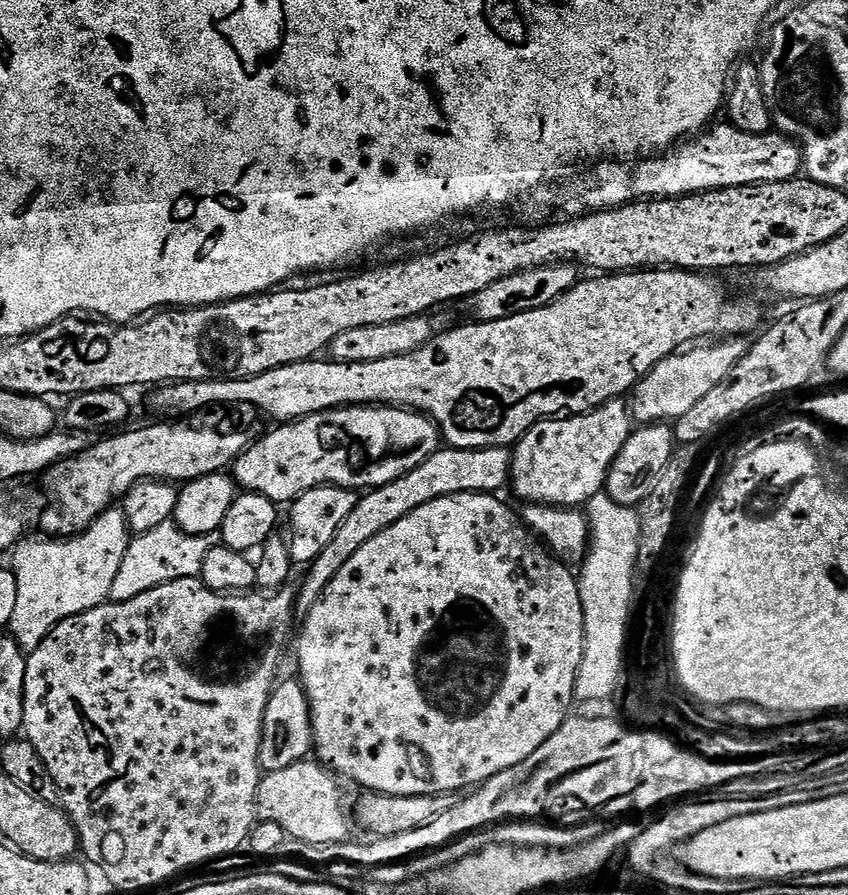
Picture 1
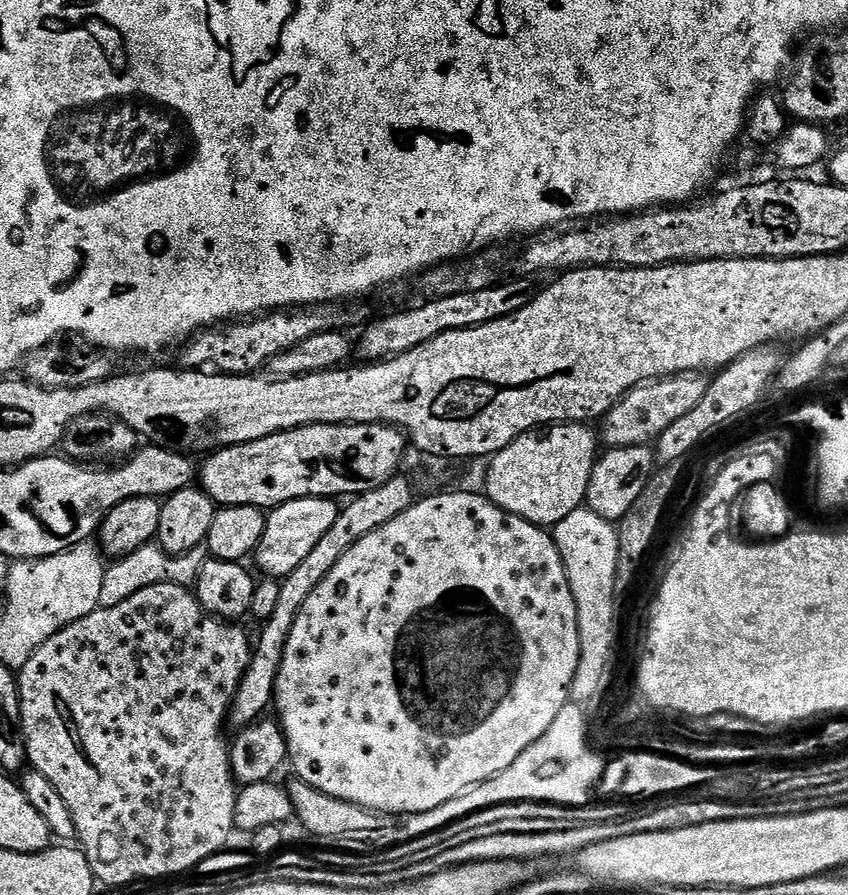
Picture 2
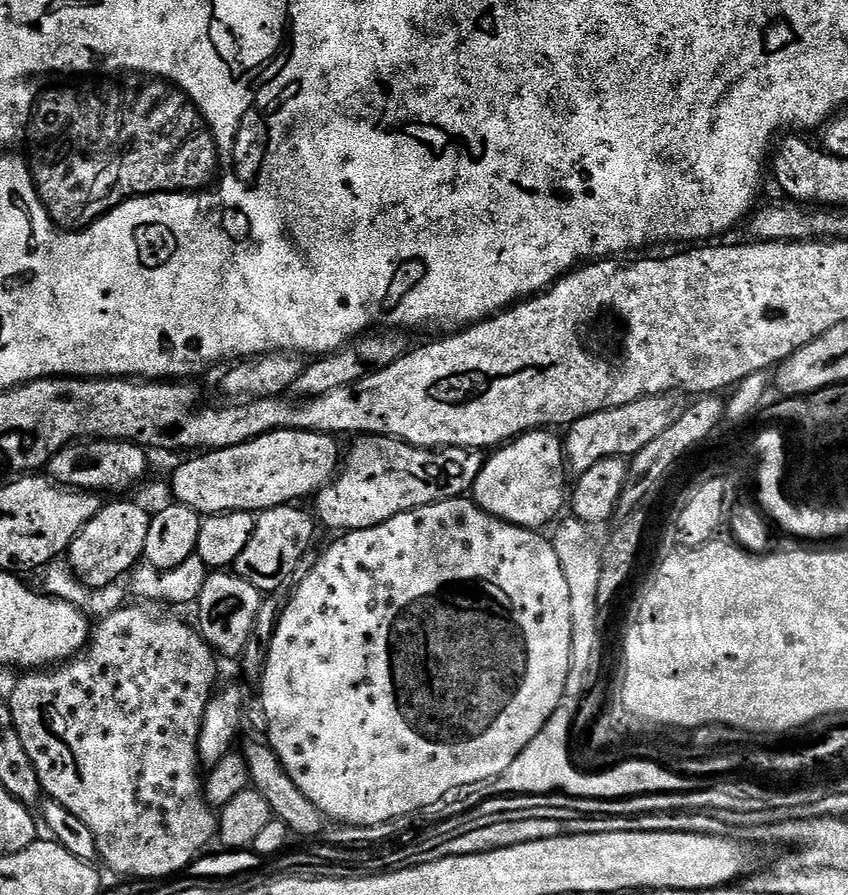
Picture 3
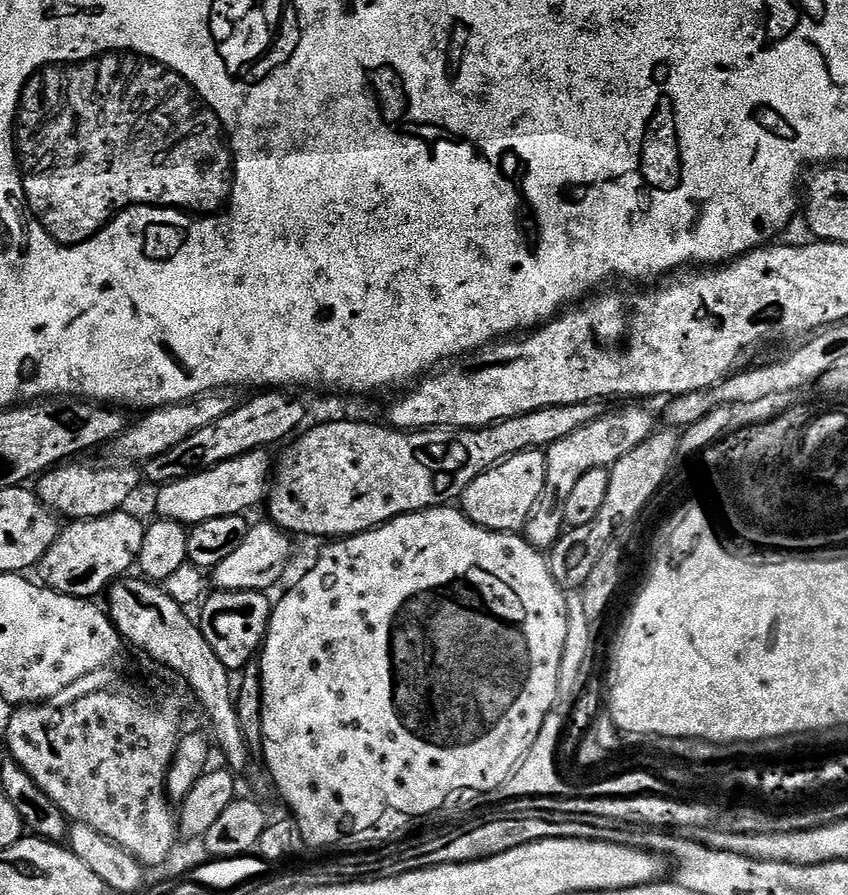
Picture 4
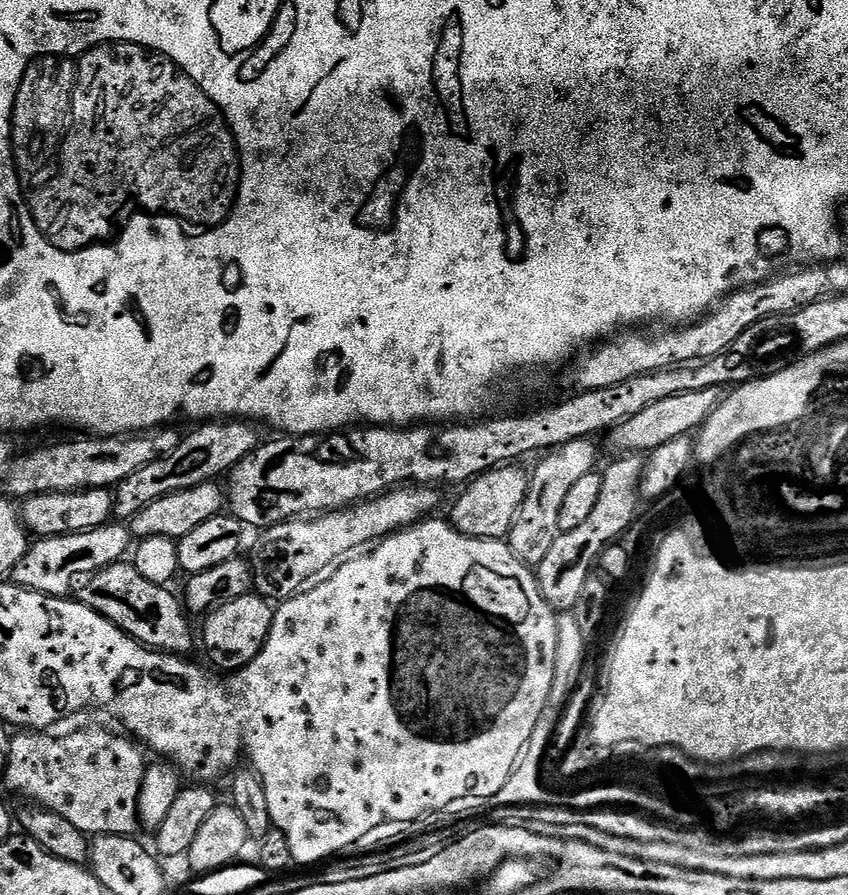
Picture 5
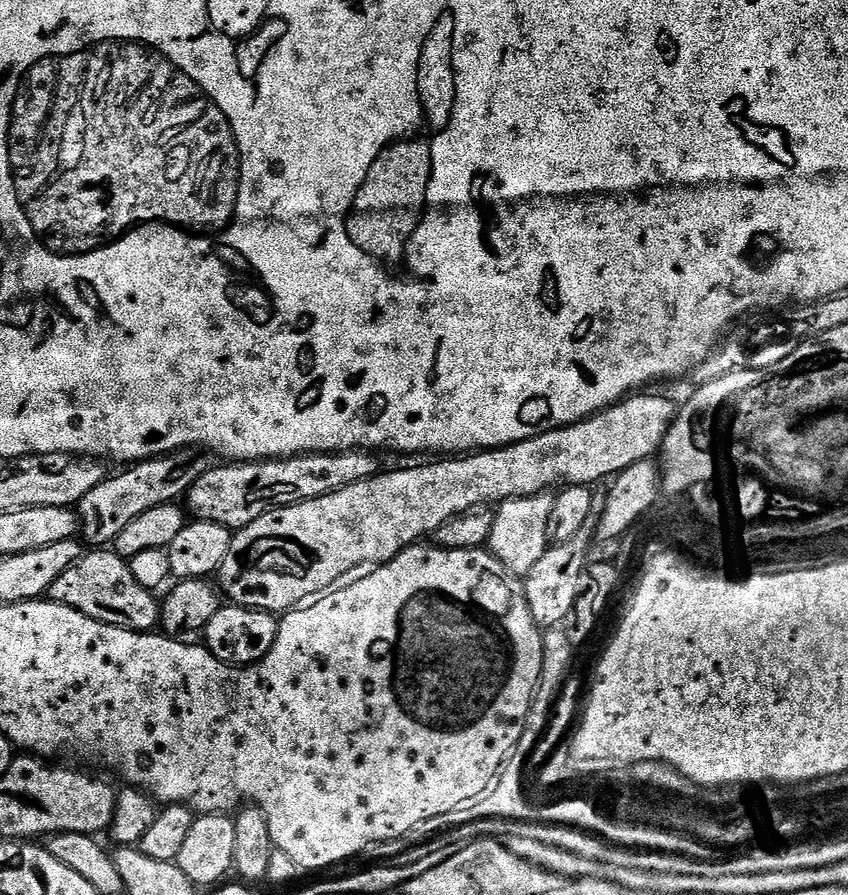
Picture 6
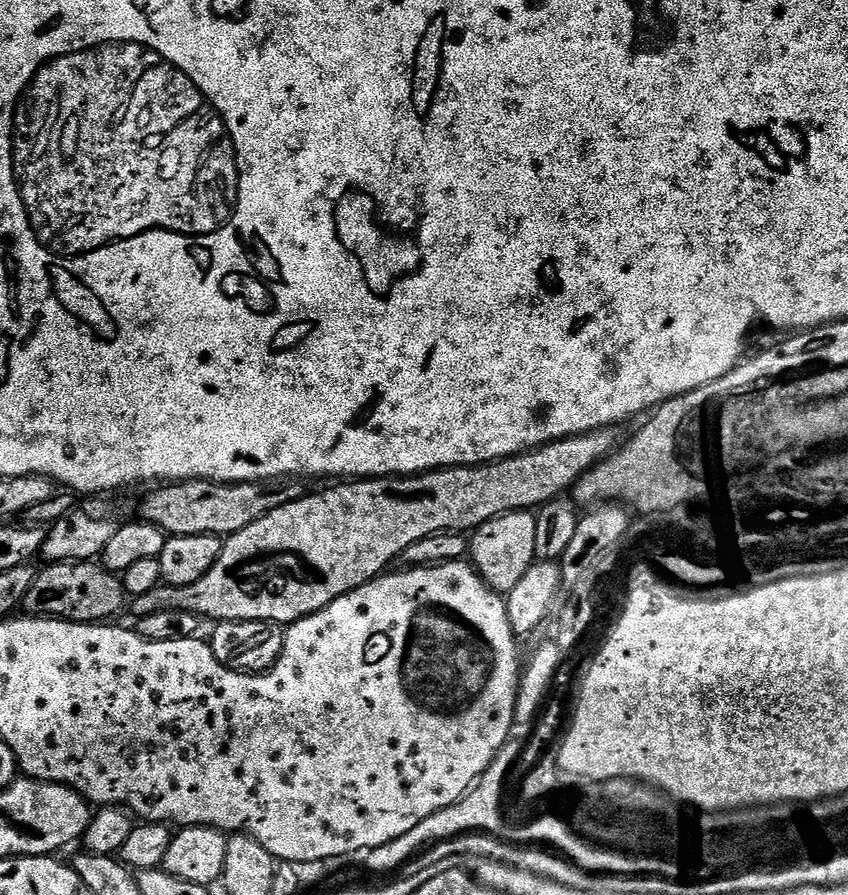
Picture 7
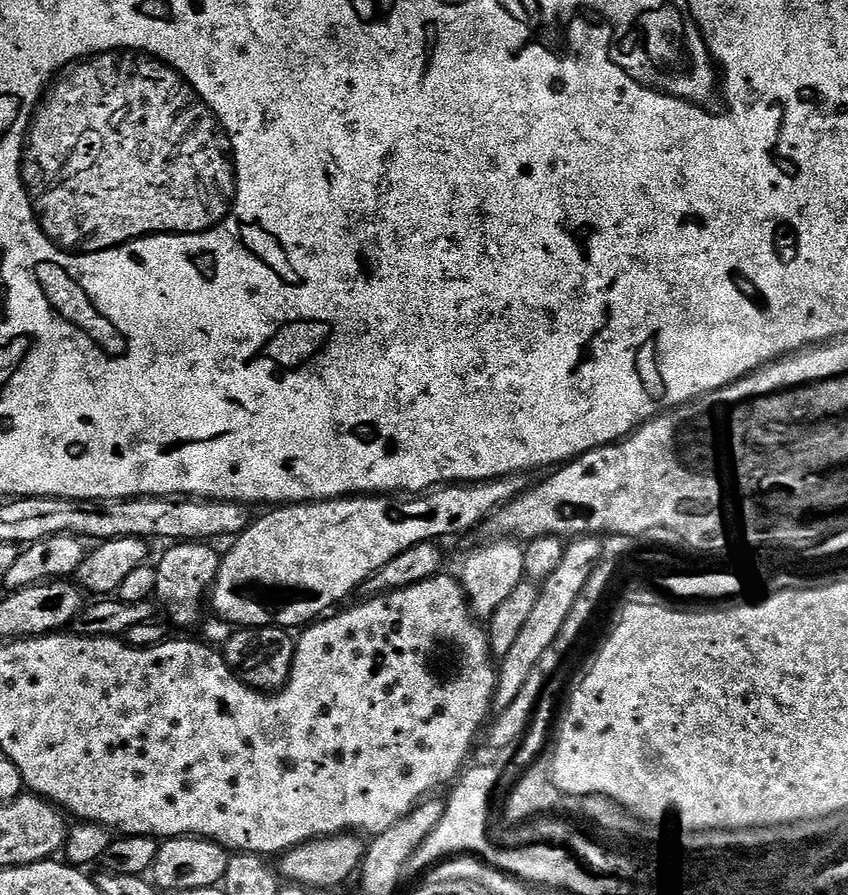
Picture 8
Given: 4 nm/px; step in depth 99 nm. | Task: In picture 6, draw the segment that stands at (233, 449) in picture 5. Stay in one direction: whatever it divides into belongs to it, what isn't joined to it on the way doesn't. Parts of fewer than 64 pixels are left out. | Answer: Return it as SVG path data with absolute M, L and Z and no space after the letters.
M182 448L167 456L139 461L124 470L128 472L120 472L117 476L109 475L79 502L79 535L83 543L88 546L115 545L118 534L122 534L122 530L126 530L126 526L130 526L138 514L146 514L146 510L154 510L154 506L170 504L187 497L190 486L194 486L194 482L198 482L198 478L208 472L210 461L207 458L209 459L203 451Z

